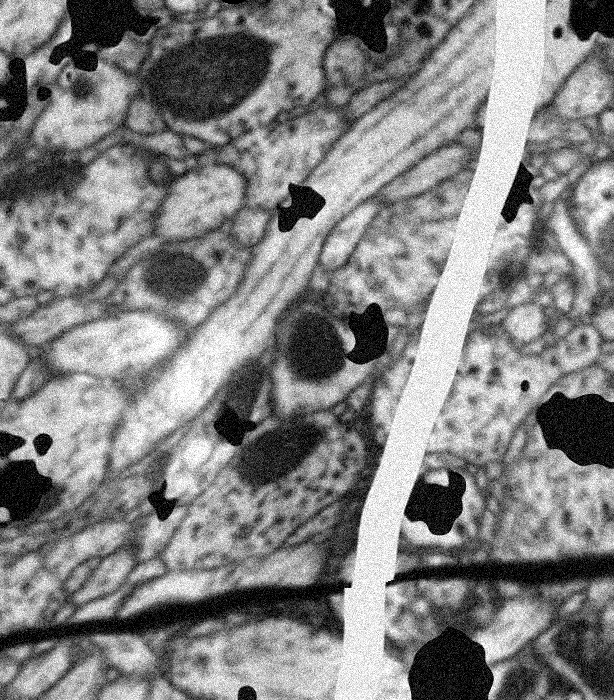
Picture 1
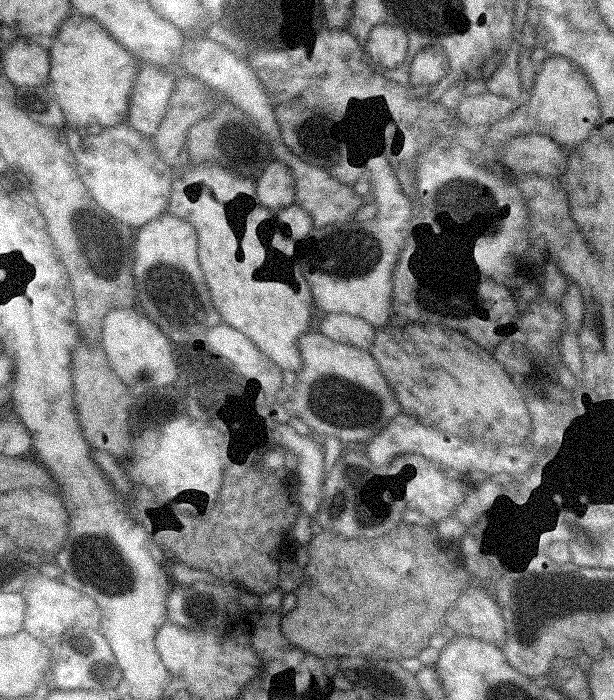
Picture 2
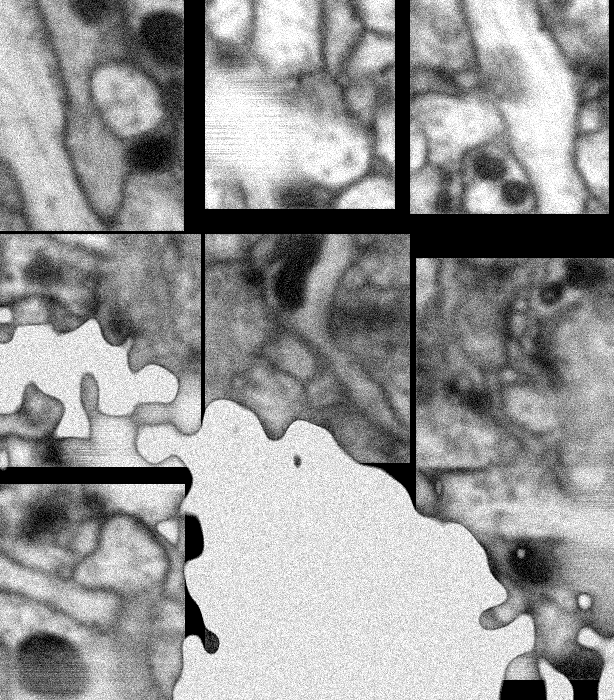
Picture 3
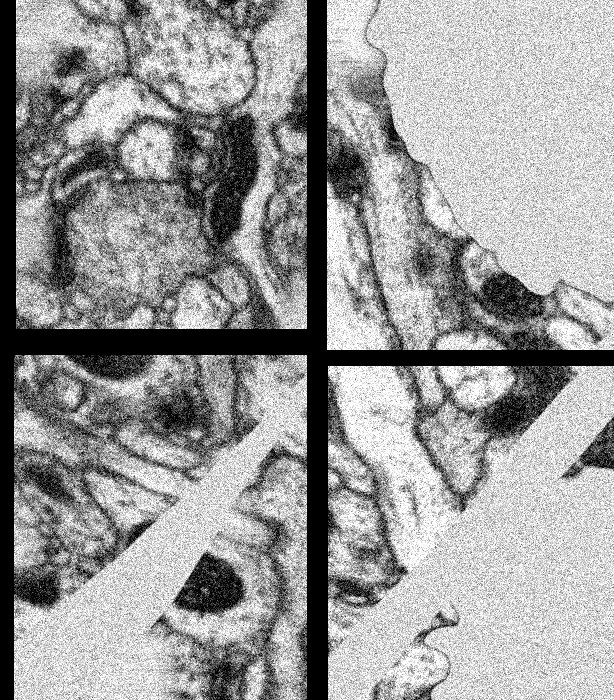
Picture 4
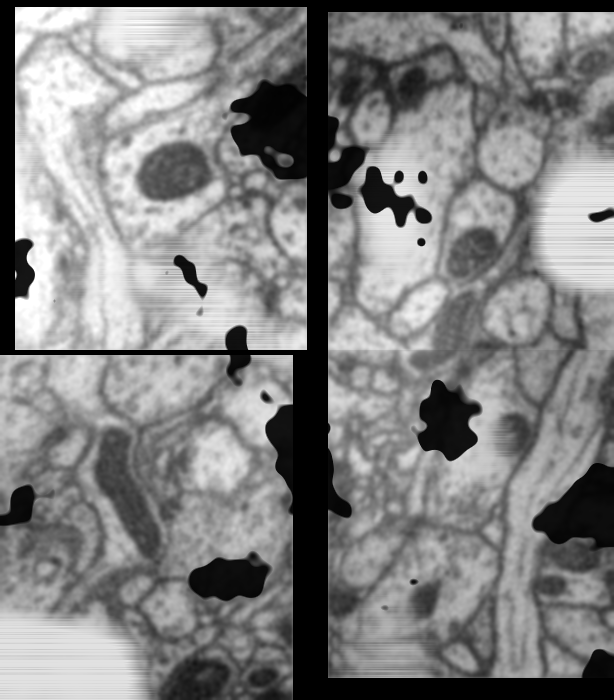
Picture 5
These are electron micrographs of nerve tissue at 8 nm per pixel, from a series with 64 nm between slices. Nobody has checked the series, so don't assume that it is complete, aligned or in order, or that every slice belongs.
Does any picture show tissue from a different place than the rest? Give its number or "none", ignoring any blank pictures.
1

